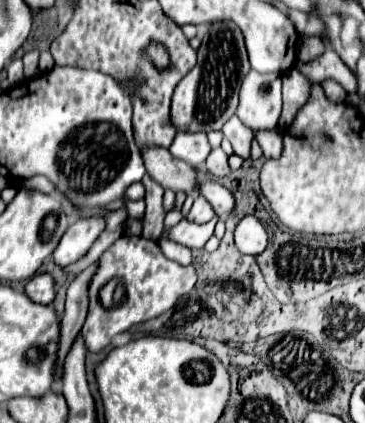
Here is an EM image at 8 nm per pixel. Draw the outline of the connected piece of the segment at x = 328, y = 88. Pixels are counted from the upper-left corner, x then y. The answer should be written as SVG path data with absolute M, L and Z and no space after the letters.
M325 79L325 81L321 83L321 87L323 87L323 91L325 91L325 97L327 97L329 101L333 101L333 103L343 103L343 101L347 99L345 89L343 89L337 81L333 81L333 79Z

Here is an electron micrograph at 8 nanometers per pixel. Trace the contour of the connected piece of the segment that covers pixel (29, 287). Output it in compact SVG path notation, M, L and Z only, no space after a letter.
M43 273L43 275L35 275L33 279L29 279L29 283L25 285L25 295L41 305L49 305L55 297L55 283L53 277Z

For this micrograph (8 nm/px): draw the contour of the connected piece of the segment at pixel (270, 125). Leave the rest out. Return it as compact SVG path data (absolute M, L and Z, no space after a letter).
M251 71L239 93L237 117L251 131L277 129L281 115L281 77Z

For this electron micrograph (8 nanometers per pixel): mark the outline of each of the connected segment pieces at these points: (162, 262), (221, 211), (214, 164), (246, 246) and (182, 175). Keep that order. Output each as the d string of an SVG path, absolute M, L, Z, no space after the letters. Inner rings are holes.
M121 235L97 261L97 271L93 273L93 279L89 281L89 313L87 321L81 329L81 335L85 339L85 345L89 351L101 351L109 345L109 341L117 335L127 331L135 323L149 321L153 317L159 317L161 313L169 311L177 299L189 289L193 289L197 281L193 265L179 265L171 259L167 259L161 253L161 247L157 241L149 241L145 237L137 235ZM115 281L115 291L111 305L105 307L101 303L99 291Z
M201 177L201 191L197 191L197 193L203 195L203 197L211 203L213 211L215 211L217 215L221 215L221 217L233 213L233 209L235 209L235 199L233 199L231 191L227 191L227 189L225 189L223 185L219 185L217 181L203 179L203 177Z
M221 147L213 149L205 161L205 169L209 175L213 175L215 179L219 177L225 177L229 173L229 165L227 165L227 155Z
M253 215L243 217L235 229L235 245L245 255L259 255L267 247L267 239L267 231Z
M141 147L141 157L145 161L145 169L163 189L185 191L191 193L197 189L197 171L193 171L187 163L173 159L169 149L165 147Z

